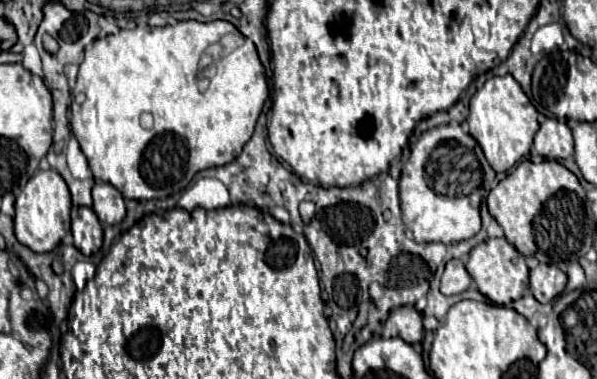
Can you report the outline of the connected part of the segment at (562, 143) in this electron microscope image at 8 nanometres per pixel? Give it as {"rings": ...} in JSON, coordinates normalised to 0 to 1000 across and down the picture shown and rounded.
{"rings":[[[916,311],[896,354],[896,396],[906,412],[926,422],[953,417],[960,406],[960,359],[950,327],[930,311]]]}

